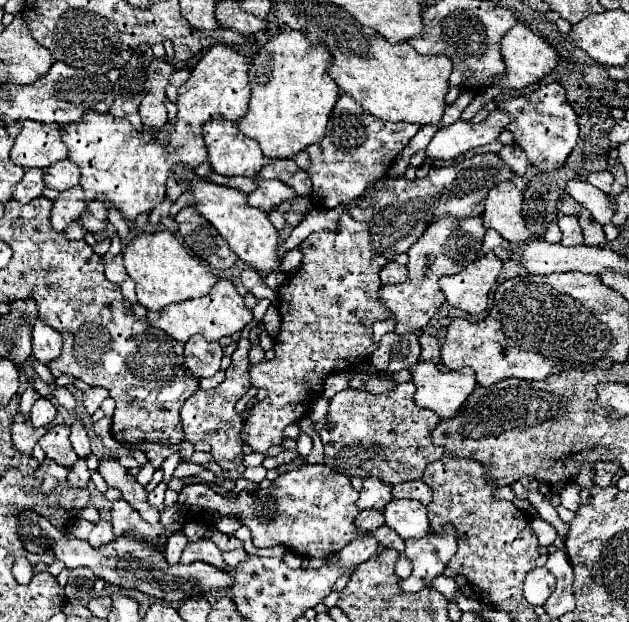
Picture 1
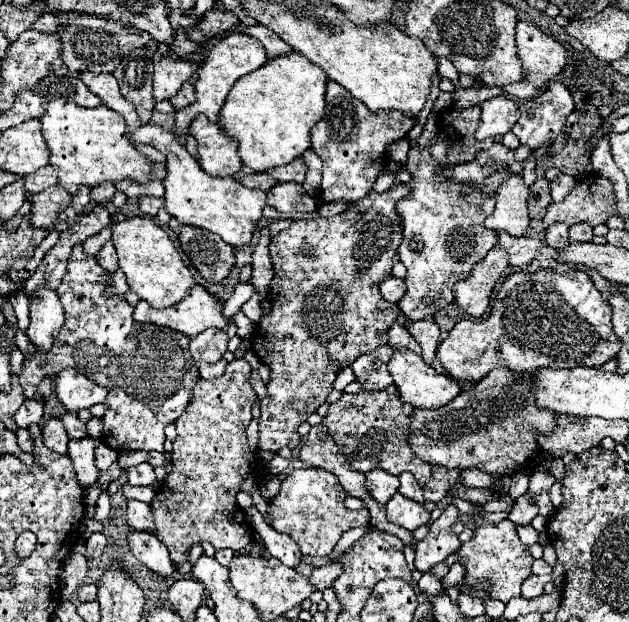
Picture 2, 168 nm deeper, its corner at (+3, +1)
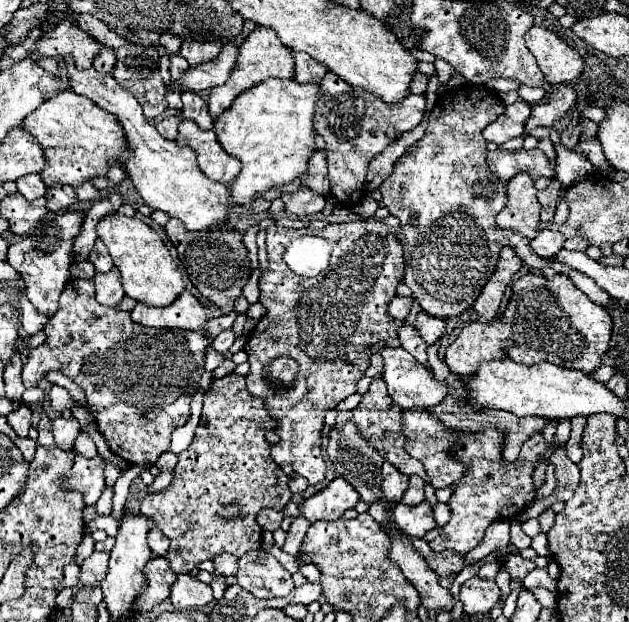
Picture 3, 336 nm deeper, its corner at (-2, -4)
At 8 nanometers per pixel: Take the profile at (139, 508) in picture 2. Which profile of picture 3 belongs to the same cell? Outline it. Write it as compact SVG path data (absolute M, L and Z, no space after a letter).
M154 529L154 531L150 533L148 543L150 543L150 549L152 549L152 555L154 555L154 557L166 557L170 539L168 539L160 529Z

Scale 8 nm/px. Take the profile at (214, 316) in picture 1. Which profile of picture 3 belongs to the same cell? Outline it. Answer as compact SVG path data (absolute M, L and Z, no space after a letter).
M182 291L174 299L174 303L170 303L168 307L148 307L144 303L138 303L132 309L130 319L146 327L158 327L158 329L168 327L168 329L194 331L206 323L206 313L200 301L192 293Z

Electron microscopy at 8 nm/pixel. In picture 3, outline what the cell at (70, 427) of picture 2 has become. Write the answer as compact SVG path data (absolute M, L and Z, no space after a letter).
M80 433L80 435L78 435L74 449L76 449L78 453L82 453L84 457L96 457L96 455L94 455L94 453L96 453L96 445L94 445L94 441L92 441L86 433Z

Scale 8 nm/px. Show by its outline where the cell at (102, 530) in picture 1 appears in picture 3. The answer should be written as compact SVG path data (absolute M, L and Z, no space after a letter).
M94 551L80 569L80 583L84 587L98 587L108 573L108 553Z

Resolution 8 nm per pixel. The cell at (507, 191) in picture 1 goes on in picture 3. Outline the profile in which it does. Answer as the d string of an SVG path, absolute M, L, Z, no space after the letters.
M518 173L508 181L508 205L498 213L496 225L504 229L514 229L528 239L538 235L540 223L540 203L536 197L536 187L528 173Z

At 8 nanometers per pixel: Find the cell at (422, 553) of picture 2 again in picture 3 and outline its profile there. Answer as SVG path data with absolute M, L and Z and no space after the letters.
M486 427L478 433L462 433L454 449L450 449L450 455L464 465L464 477L454 485L454 493L448 499L450 521L442 527L440 535L428 543L432 551L454 549L456 553L466 555L482 541L486 527L492 521L496 519L510 521L512 517L524 513L524 509L530 505L530 501L536 495L536 487L532 481L534 467L538 465L540 459L548 463L550 455L560 447L558 441L546 443L542 433L536 431L522 445L518 459L506 461L502 457L502 445L504 445L504 431L496 427Z

